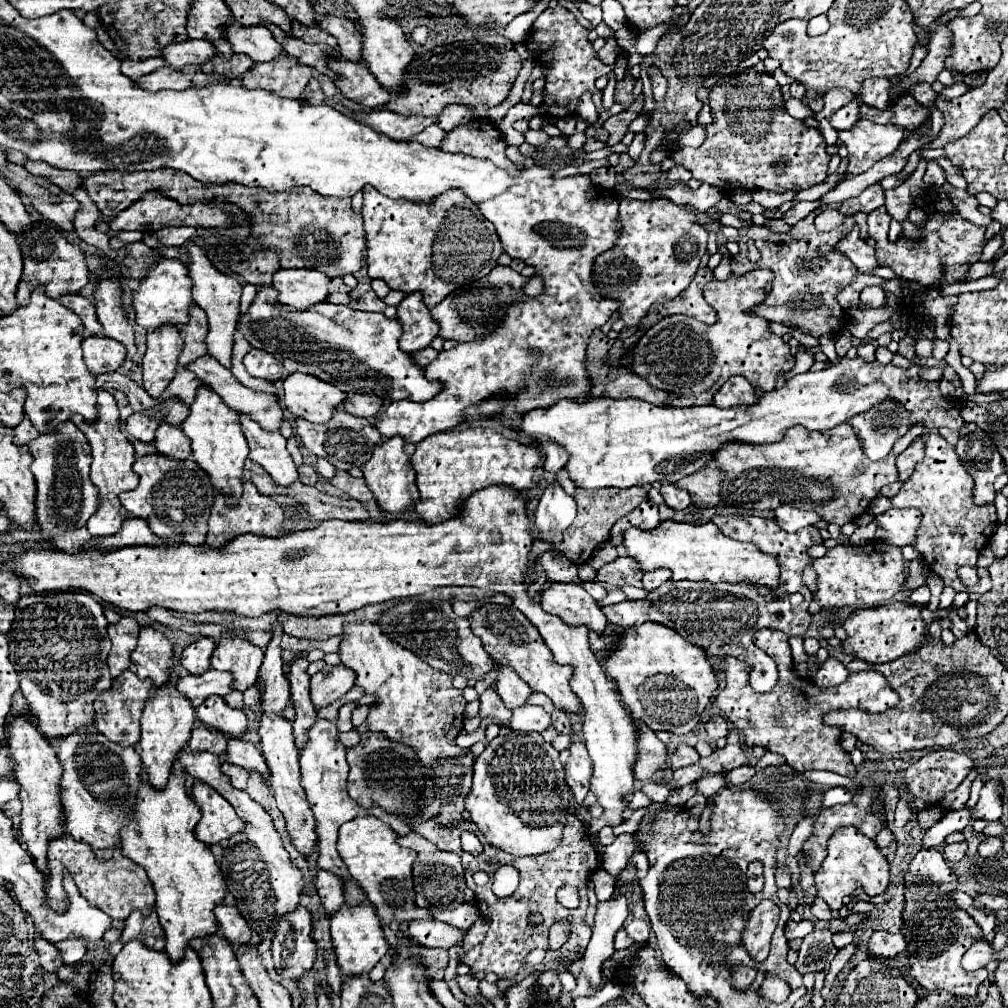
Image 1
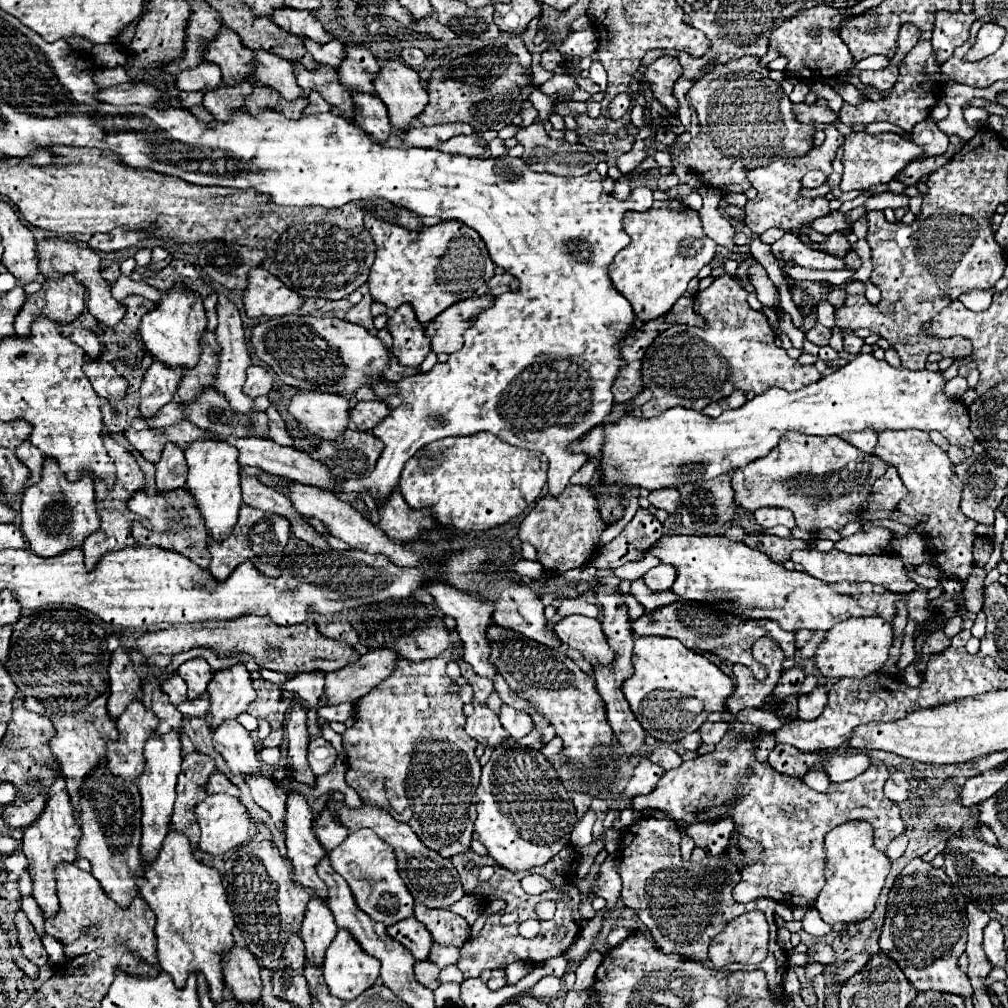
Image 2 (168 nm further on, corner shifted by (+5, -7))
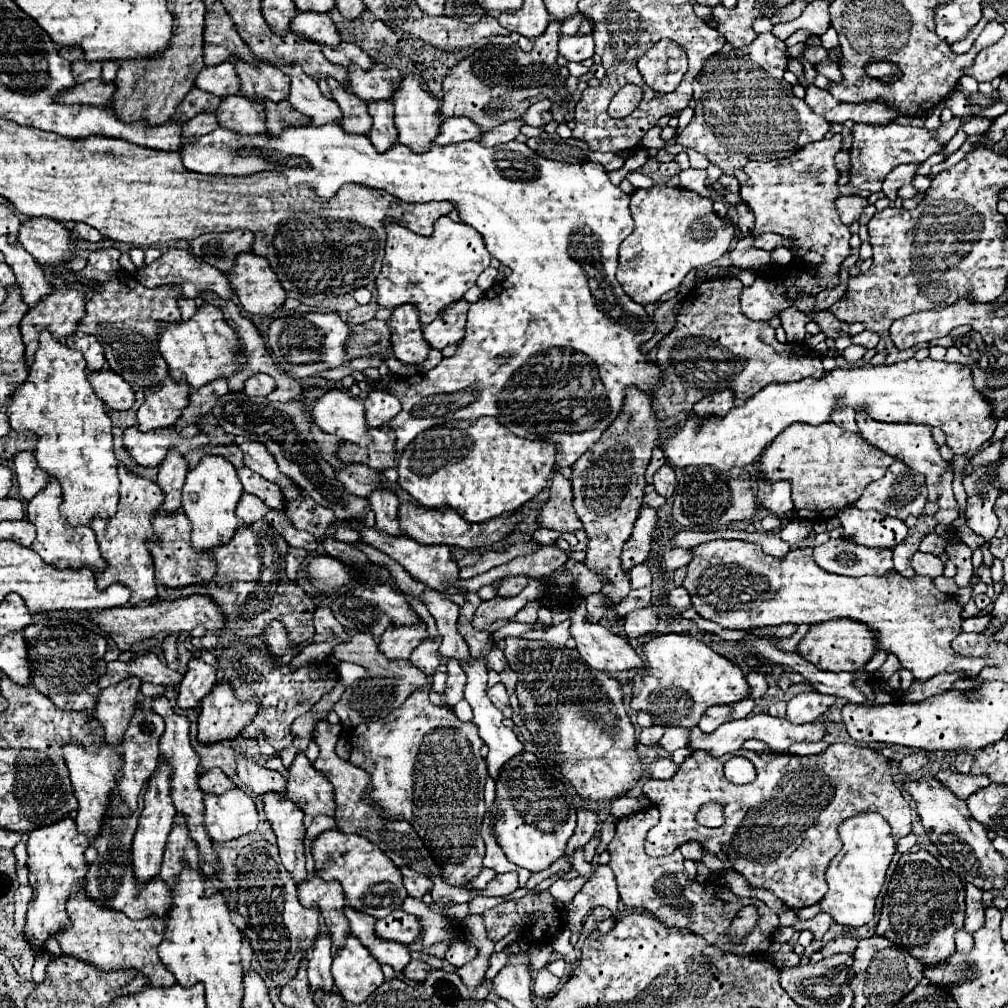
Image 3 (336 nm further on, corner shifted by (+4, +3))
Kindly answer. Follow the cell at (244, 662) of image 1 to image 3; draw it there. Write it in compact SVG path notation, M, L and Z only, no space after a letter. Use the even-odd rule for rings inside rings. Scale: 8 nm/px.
M216 682L210 694L200 702L198 740L218 742L236 738L258 712L258 704L258 700L238 700L230 682Z

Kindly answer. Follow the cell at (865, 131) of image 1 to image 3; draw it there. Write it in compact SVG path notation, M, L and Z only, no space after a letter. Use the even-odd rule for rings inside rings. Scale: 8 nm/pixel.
M854 124L852 126L852 150L850 150L850 186L868 192L880 192L880 186L890 170L898 164L924 162L930 154L940 152L942 144L936 142L934 132L926 128L912 128L900 124Z

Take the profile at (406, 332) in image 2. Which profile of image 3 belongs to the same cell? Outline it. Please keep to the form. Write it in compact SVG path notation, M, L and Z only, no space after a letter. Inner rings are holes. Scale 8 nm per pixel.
M414 304L394 308L388 324L392 332L390 340L394 356L404 364L422 364L430 352L430 344L422 336L418 308Z

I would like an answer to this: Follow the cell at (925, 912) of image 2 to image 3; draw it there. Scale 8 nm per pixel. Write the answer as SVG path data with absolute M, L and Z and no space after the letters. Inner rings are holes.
M928 850L906 852L890 878L876 934L902 946L924 966L942 964L956 952L954 934L964 930L964 896L962 880L952 870L942 868Z

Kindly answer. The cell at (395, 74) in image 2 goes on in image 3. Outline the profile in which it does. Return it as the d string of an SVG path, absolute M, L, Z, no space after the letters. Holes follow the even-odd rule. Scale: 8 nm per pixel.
M412 74L404 76L400 80L400 84L394 88L392 94L392 102L394 102L394 124L398 130L398 140L406 146L410 146L412 150L428 150L438 134L438 126L440 126L440 116L438 116L438 100L430 94L430 90L426 88L422 78L416 78Z

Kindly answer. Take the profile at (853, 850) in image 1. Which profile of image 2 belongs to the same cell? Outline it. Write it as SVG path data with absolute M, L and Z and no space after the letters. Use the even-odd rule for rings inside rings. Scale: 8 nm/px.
M847 822L833 828L825 838L825 850L827 850L827 866L825 866L827 882L815 902L815 908L819 910L821 918L827 924L837 924L837 922L849 924L869 918L875 910L875 902L877 896L881 894L885 878L891 870L891 862L885 856L885 852L877 850L873 844L871 824Z

